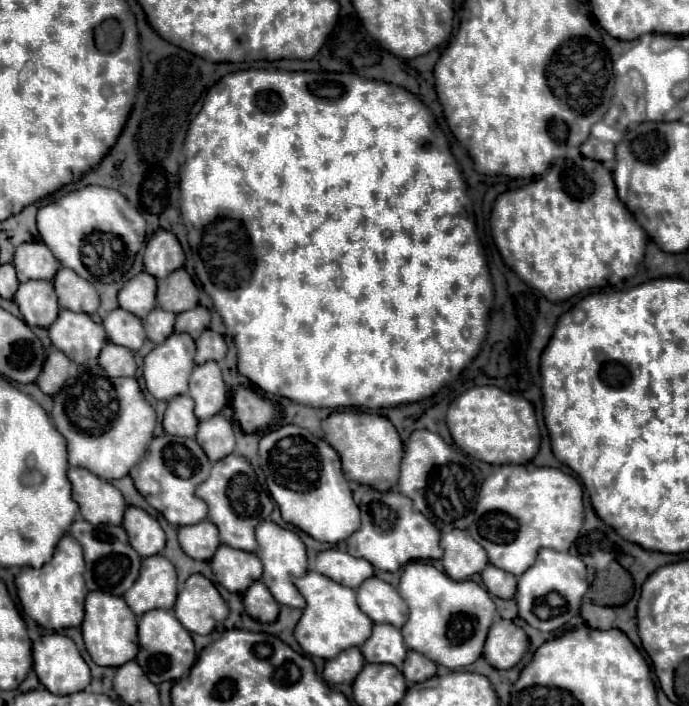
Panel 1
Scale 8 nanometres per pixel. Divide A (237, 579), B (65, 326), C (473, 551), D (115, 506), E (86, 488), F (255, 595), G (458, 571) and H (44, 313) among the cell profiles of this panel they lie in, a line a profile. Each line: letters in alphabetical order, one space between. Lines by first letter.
A
B
C G
D E
F
H

